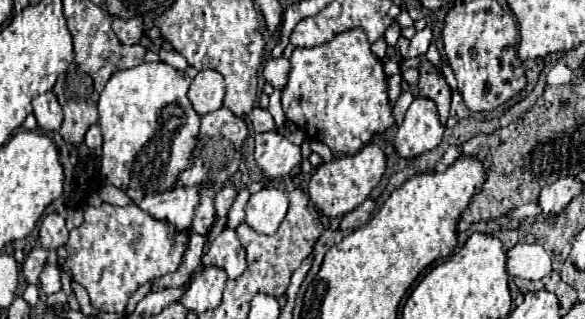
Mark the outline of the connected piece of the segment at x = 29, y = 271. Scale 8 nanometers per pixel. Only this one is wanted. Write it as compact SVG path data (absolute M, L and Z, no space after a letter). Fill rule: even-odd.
M34 247L28 257L24 259L22 263L22 273L26 277L28 283L32 285L38 285L38 275L42 271L42 267L46 263L56 263L58 257L56 257L56 251L54 249L44 249L44 247Z

